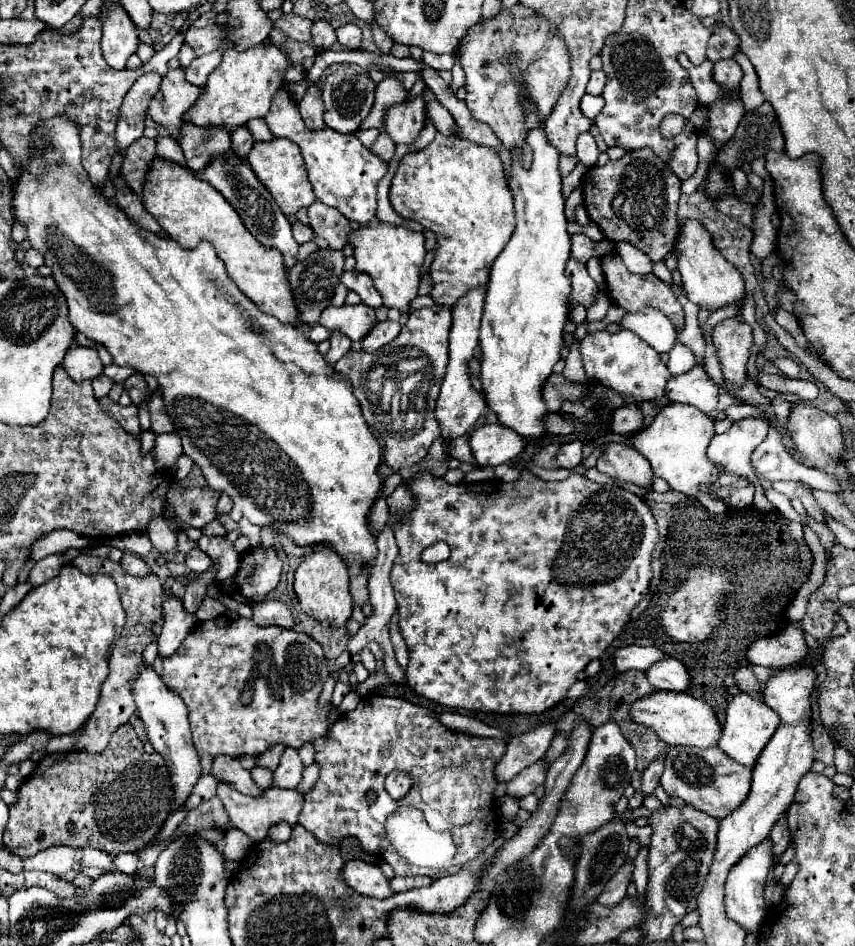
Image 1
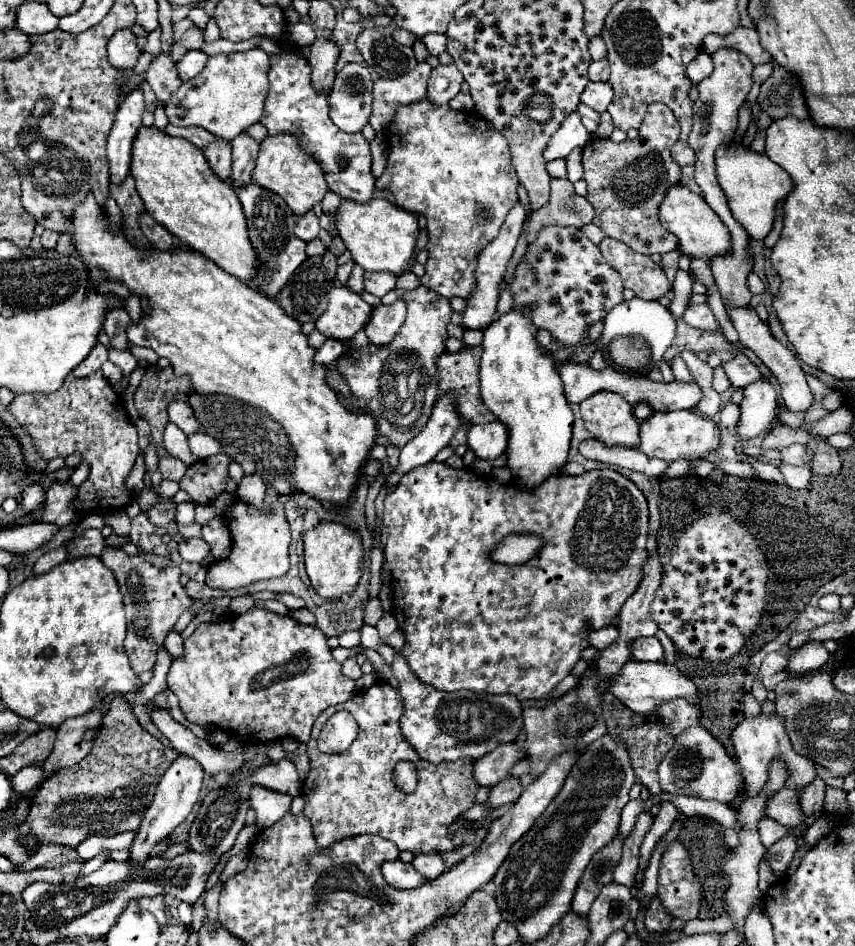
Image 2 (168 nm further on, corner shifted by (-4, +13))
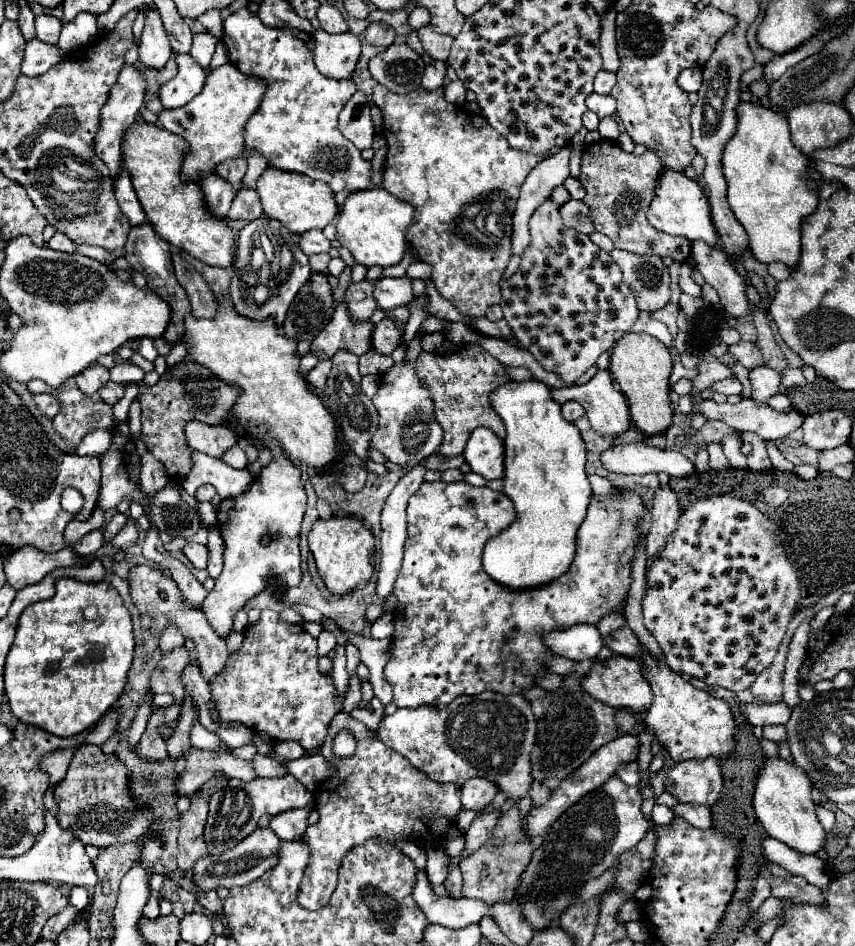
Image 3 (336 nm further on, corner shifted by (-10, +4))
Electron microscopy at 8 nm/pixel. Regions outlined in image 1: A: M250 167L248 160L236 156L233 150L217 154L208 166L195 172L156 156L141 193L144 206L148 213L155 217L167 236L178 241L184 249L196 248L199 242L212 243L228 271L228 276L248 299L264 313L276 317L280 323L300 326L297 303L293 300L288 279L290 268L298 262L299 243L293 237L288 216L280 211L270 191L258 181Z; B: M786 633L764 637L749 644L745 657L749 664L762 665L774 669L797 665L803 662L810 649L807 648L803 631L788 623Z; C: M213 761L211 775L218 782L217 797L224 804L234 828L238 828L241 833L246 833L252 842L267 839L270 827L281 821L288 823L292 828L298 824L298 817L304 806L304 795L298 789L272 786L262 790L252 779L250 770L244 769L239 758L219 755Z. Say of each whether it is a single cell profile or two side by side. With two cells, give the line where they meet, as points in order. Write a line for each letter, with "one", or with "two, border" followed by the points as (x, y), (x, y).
A: two, border (195, 172), (219, 192), (257, 240), (266, 247), (273, 247), (280, 254), (288, 270)
B: one
C: two, border (218, 782), (226, 782), (239, 792), (248, 795), (257, 795), (263, 790)

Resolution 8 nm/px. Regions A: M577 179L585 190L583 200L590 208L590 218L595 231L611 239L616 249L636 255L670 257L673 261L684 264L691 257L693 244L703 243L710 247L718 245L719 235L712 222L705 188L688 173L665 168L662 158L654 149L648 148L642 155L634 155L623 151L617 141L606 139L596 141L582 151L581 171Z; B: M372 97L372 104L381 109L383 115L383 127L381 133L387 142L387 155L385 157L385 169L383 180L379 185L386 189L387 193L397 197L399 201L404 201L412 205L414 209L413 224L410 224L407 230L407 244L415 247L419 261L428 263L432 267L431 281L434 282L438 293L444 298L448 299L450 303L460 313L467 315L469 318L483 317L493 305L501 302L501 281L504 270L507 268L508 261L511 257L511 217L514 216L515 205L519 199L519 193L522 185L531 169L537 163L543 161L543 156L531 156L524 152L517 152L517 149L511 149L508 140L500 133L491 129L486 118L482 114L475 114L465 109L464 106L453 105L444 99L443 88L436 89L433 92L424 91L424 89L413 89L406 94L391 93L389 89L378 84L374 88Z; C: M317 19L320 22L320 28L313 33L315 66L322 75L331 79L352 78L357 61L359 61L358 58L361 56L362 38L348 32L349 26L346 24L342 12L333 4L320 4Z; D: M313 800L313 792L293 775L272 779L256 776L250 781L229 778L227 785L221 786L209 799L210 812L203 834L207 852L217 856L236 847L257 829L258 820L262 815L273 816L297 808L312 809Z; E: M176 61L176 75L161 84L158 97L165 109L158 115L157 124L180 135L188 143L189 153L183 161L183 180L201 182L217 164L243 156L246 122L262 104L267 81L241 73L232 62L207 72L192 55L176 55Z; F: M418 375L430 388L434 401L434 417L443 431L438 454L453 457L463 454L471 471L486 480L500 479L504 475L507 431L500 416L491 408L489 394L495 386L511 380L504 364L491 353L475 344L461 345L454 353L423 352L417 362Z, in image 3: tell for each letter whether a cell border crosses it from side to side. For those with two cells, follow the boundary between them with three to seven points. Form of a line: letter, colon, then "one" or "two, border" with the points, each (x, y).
A: two, border (665, 168), (660, 173), (646, 218), (659, 230), (672, 235), (682, 235), (692, 244)
B: one
C: two, border (320, 28), (331, 33), (347, 32)
D: one
E: two, border (207, 72), (201, 90), (192, 99), (181, 107), (165, 109)
F: two, border (502, 440), (489, 428), (478, 427), (469, 435), (463, 448), (463, 453)

